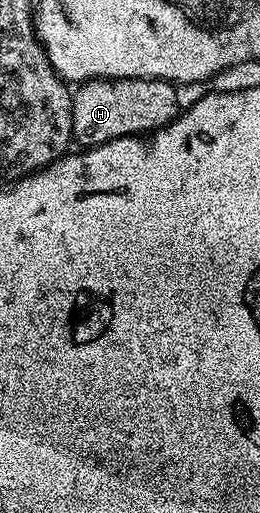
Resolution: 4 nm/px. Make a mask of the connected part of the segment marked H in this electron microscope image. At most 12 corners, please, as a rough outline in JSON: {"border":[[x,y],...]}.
{"border":[[165,79],[90,81],[72,92],[81,149],[165,127]]}

